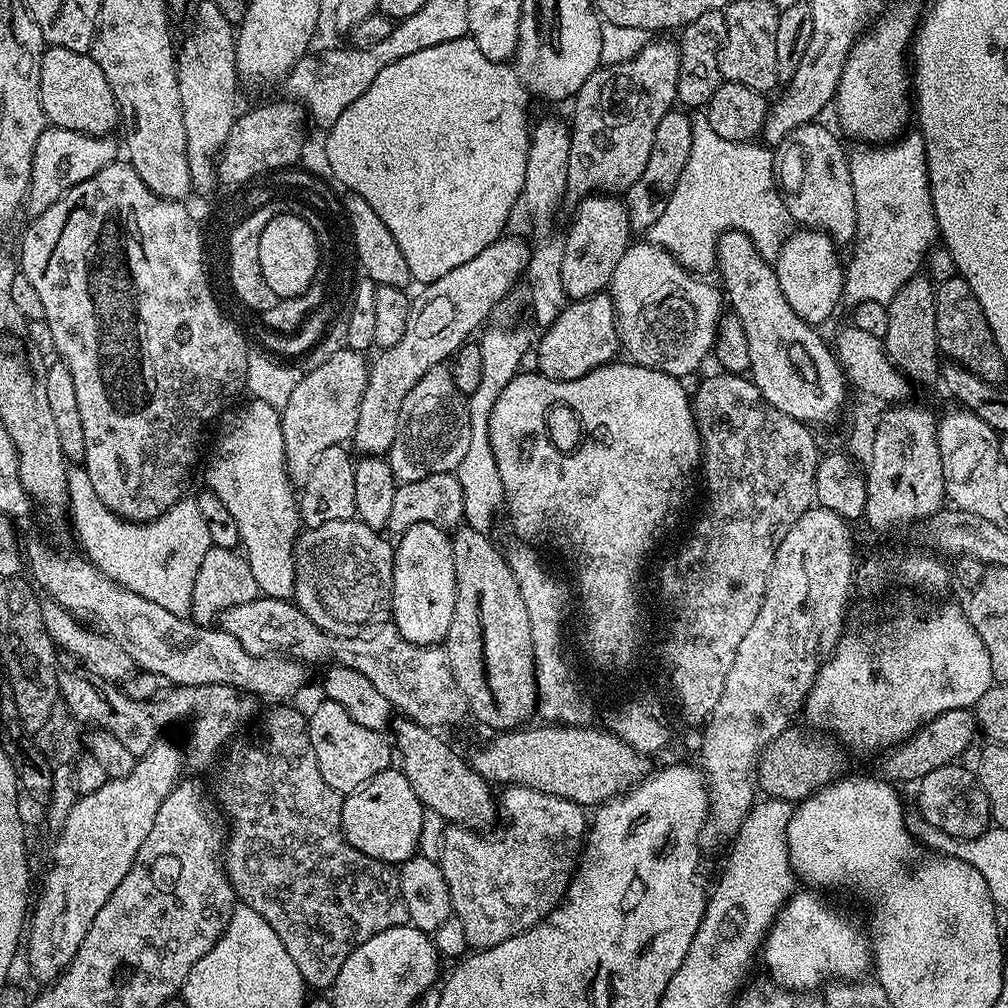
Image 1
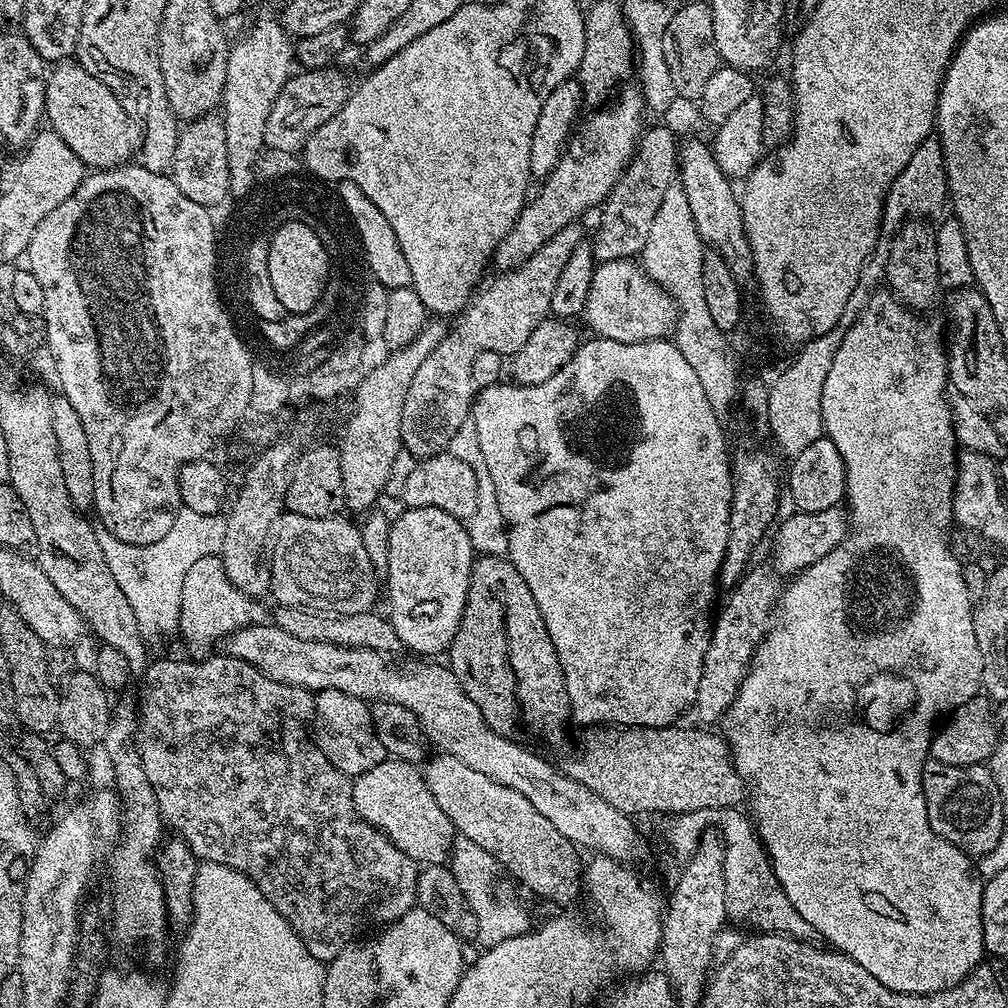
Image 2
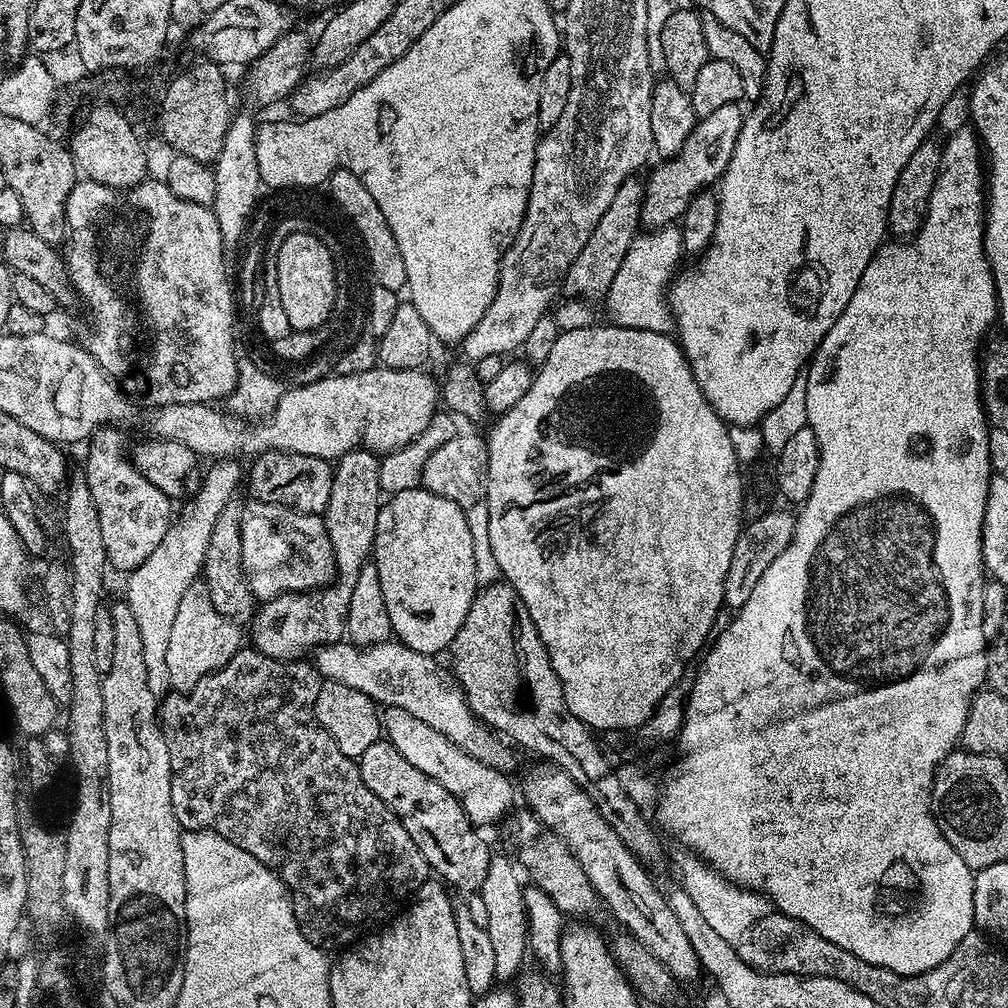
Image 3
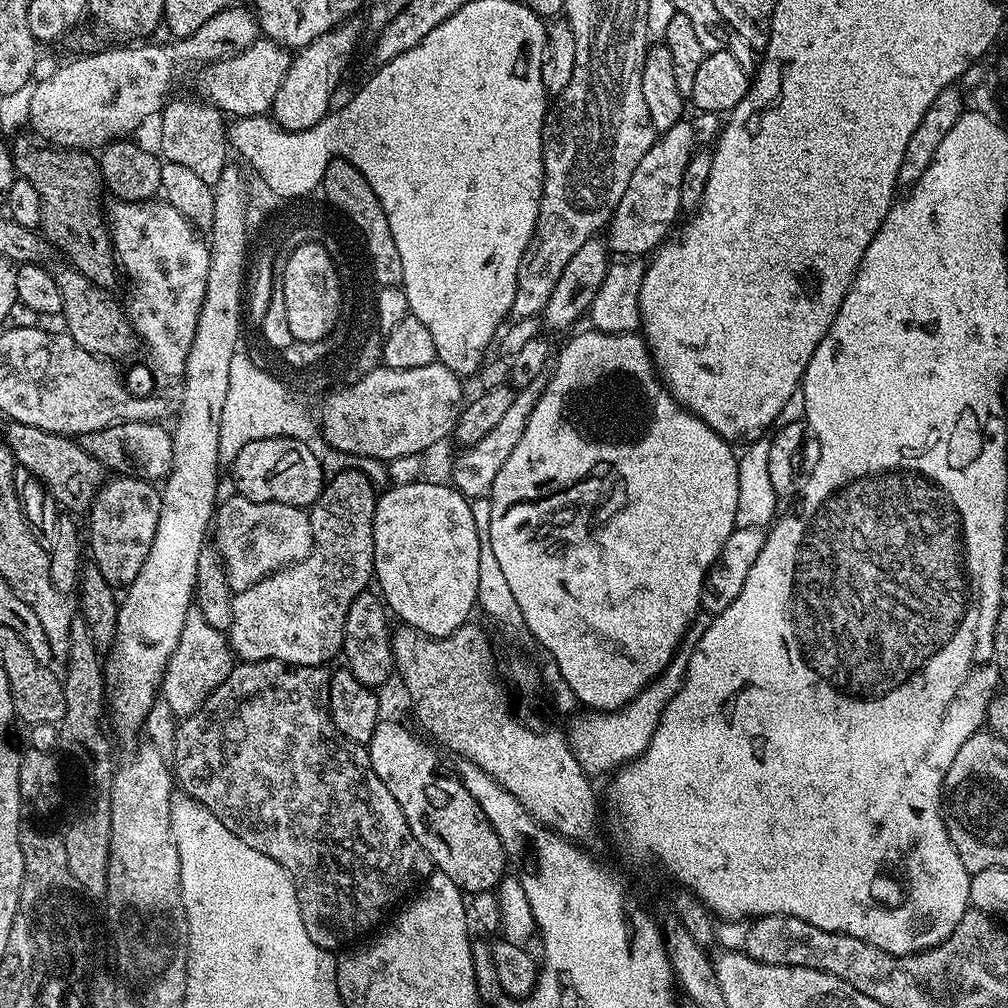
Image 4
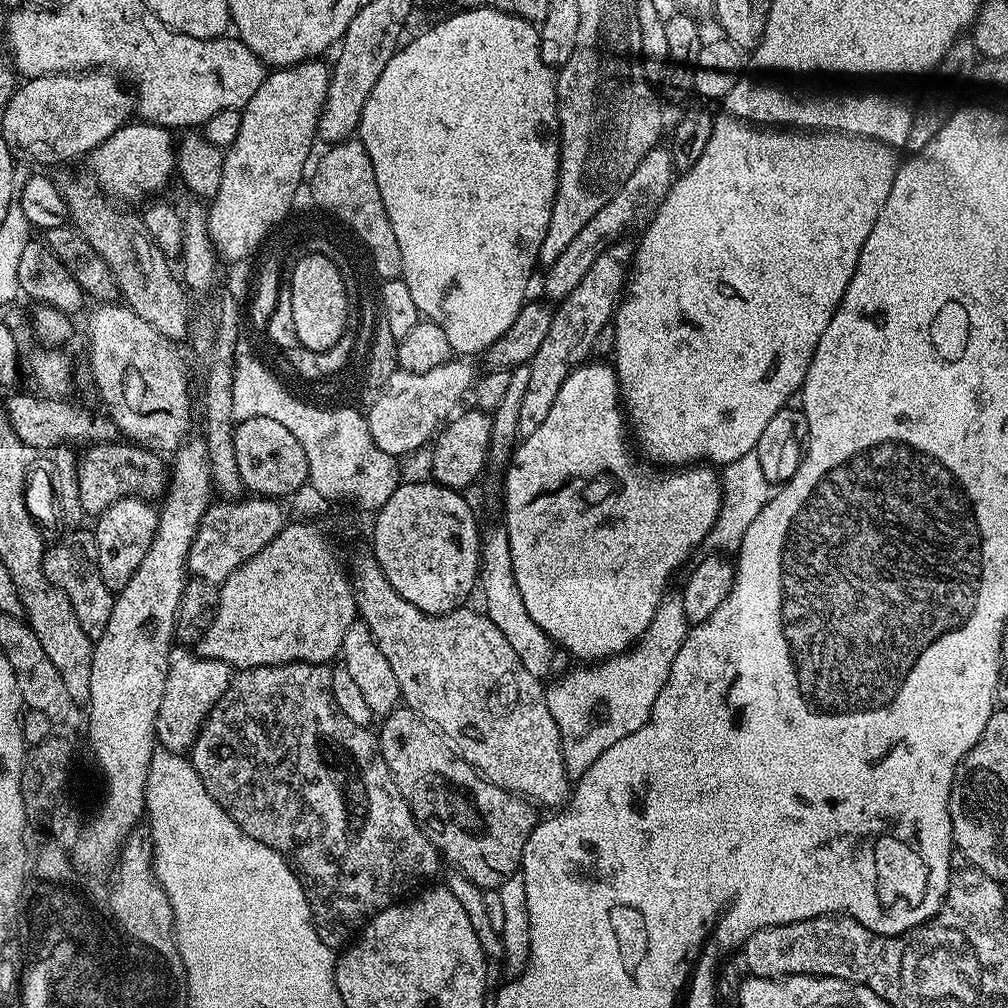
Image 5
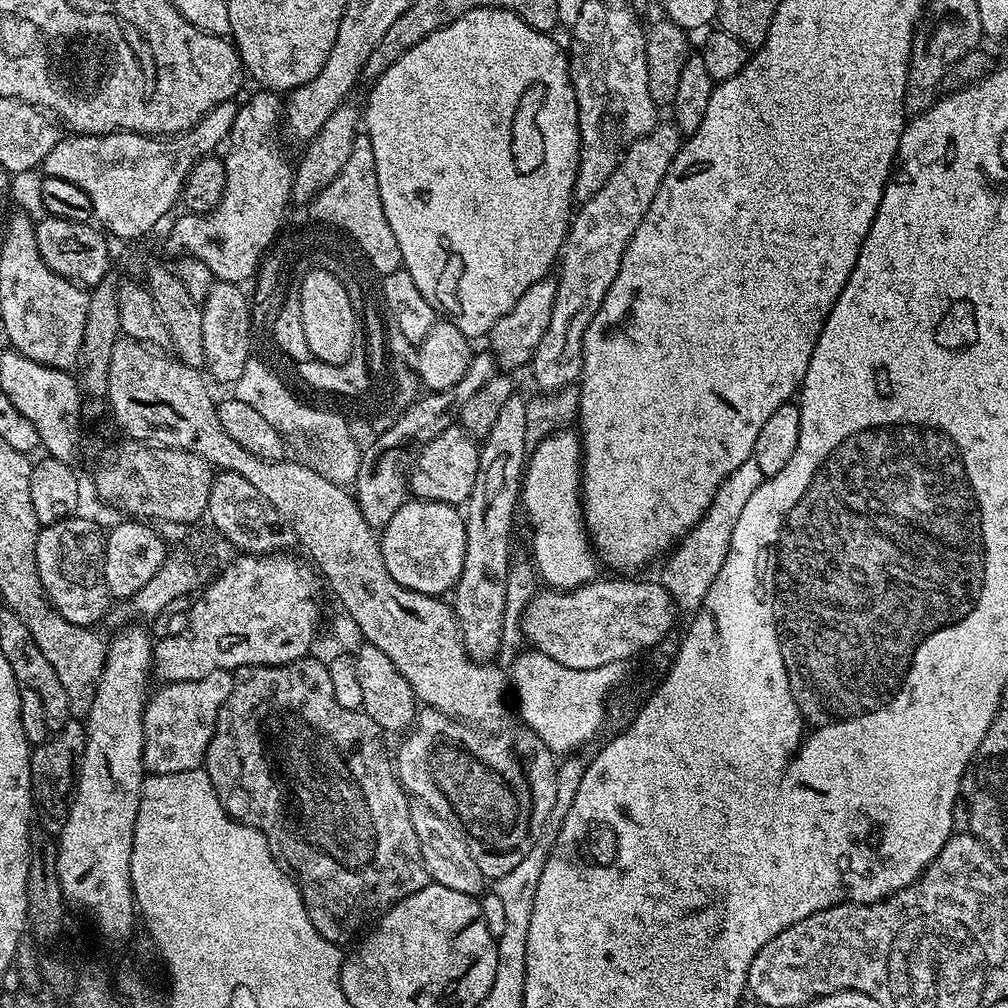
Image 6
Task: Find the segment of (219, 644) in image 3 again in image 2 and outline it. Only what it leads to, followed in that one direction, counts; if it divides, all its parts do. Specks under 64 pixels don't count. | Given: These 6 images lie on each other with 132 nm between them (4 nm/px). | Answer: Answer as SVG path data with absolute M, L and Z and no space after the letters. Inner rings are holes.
M219 555L201 558L194 562L191 570L186 570L186 578L182 582L179 635L184 635L185 642L196 648L208 648L219 640L227 641L235 632L248 627L253 619L252 604L245 592L239 592L234 582L226 578Z

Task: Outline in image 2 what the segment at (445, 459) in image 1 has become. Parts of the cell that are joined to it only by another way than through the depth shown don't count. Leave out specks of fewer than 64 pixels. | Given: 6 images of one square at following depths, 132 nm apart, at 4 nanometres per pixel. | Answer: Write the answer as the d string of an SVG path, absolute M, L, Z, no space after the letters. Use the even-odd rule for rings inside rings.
M576 226L564 228L548 239L534 255L527 256L519 266L501 271L500 277L489 288L481 287L455 321L457 324L449 327L442 342L426 354L426 362L418 366L418 374L414 374L414 382L410 382L406 390L406 402L400 415L400 443L410 455L423 458L445 451L455 432L470 418L474 399L470 365L479 352L517 352L526 338L530 338L534 326L549 319L554 286L570 254L574 254L576 247L582 243L578 229Z

